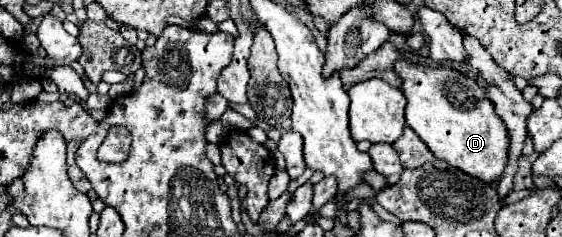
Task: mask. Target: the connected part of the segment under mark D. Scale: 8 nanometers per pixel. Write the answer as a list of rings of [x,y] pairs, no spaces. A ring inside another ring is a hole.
[[[408,59],[396,61],[396,75],[402,79],[400,89],[408,101],[406,125],[416,131],[434,157],[448,161],[472,177],[494,183],[504,173],[508,161],[508,131],[482,87],[456,69],[442,65],[430,67]]]

